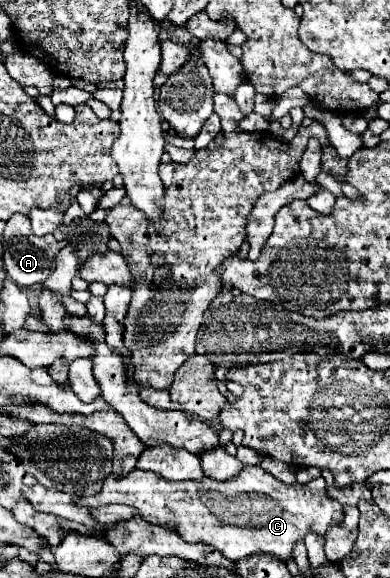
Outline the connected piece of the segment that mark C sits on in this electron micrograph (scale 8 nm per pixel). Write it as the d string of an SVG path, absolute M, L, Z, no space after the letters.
M243 466L231 482L215 482L211 478L171 482L155 472L135 468L123 478L109 474L101 492L81 496L75 504L85 508L125 504L135 510L135 516L147 522L163 524L165 520L173 520L185 542L213 544L233 562L257 552L267 552L287 562L293 544L303 540L307 532L325 536L327 528L339 524L343 518L341 504L327 494L323 478L311 480L309 484L295 482L287 486L261 466Z

